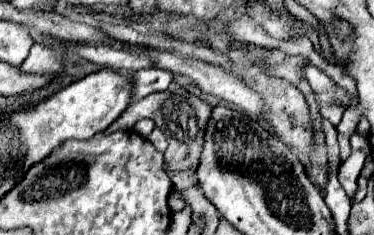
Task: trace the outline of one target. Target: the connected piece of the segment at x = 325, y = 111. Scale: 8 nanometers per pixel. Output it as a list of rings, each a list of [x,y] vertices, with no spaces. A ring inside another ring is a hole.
[[[322,106],[322,108],[320,108],[320,112],[322,112],[322,118],[330,120],[330,122],[336,126],[336,124],[342,120],[344,108],[342,108],[342,106]]]

